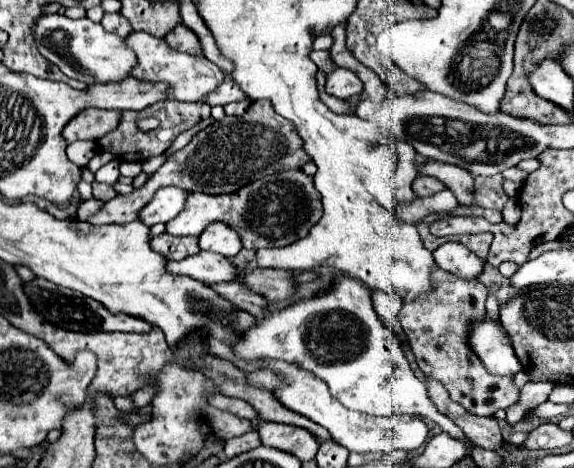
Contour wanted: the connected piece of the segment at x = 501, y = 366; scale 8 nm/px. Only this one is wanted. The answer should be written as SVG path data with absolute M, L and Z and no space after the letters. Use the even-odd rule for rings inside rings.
M487 317L479 323L473 323L469 343L489 373L515 375L521 371L521 363L517 361L513 347L507 345L507 337L501 333L499 323L493 323Z

